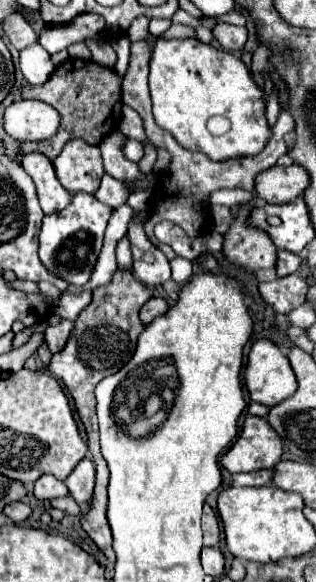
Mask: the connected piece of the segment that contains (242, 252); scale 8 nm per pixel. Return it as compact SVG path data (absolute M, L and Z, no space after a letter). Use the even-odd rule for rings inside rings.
M249 206L239 210L235 224L225 234L223 254L237 268L243 268L245 272L255 274L261 268L275 266L277 250L271 238L263 230L249 230L245 226L247 214L249 214Z

